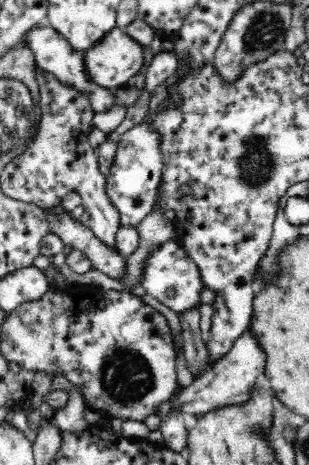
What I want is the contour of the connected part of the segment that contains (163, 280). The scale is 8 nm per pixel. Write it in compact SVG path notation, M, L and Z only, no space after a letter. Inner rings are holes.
M177 241L164 243L154 253L150 253L146 271L142 276L142 286L146 292L175 312L182 313L190 309L203 312L202 291L207 285L202 280L198 264L194 263L190 255L184 251L182 244Z

